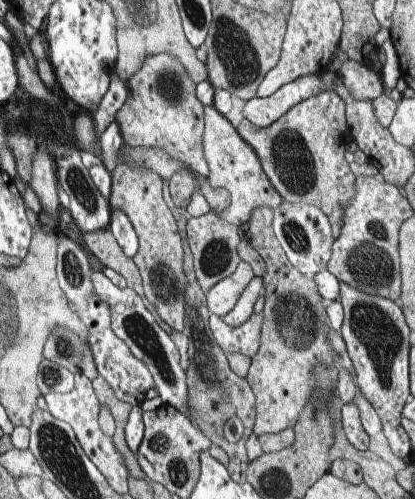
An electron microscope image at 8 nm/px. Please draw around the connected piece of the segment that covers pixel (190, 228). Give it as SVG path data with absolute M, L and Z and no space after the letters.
M212 210L202 217L189 217L187 220L187 239L188 247L192 251L194 272L198 275L198 284L205 293L214 287L218 281L223 281L230 277L236 271L241 263L238 254L238 245L240 245L239 227L222 221Z

